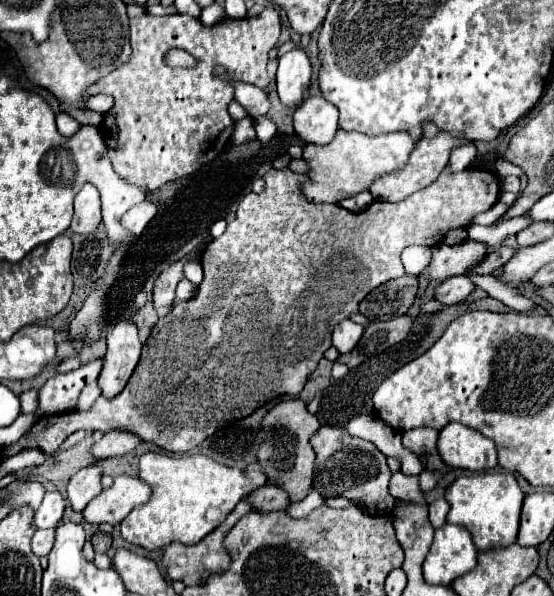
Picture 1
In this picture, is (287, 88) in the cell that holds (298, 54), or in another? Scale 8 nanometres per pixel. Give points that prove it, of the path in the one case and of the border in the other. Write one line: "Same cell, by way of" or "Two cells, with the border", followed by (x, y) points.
Same cell, by way of (285, 79)

